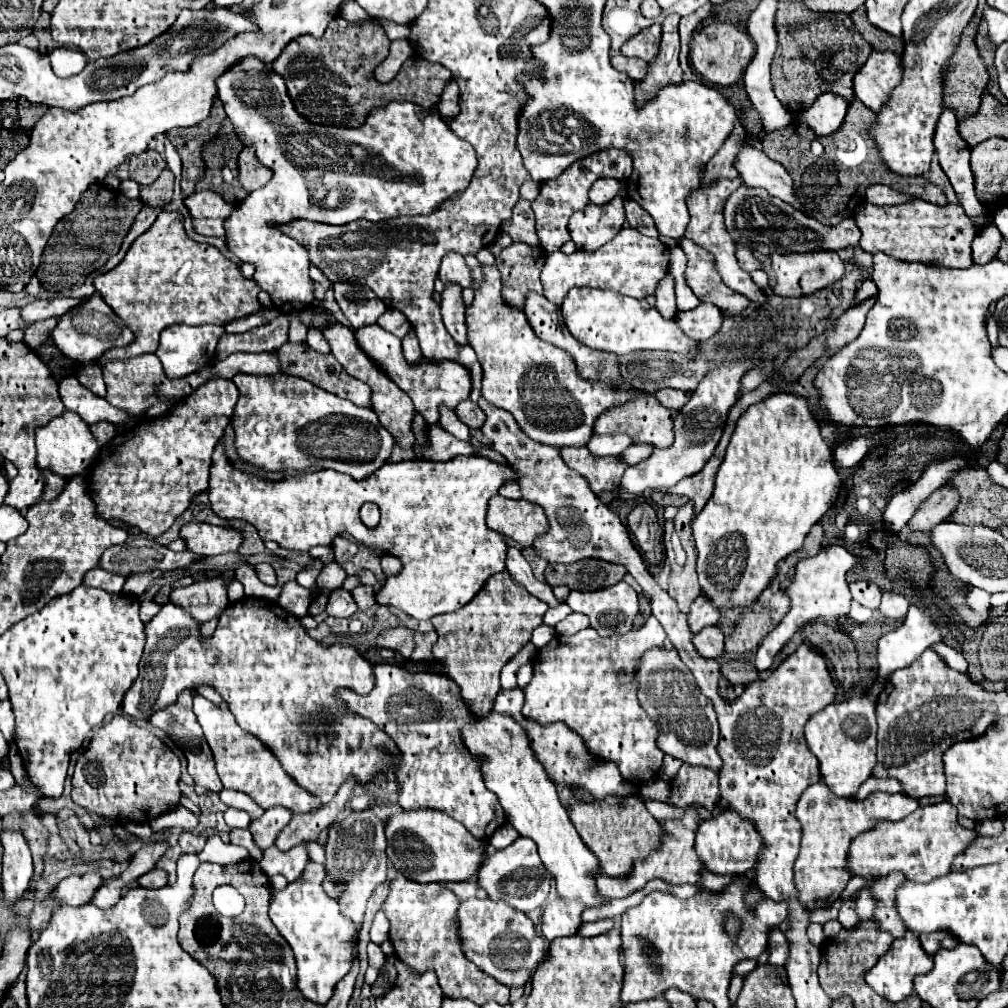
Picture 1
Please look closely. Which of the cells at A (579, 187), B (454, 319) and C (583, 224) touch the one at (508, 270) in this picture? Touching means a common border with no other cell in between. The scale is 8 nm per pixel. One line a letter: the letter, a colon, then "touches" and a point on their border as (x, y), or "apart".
A: touches (543, 249)
B: apart
C: apart

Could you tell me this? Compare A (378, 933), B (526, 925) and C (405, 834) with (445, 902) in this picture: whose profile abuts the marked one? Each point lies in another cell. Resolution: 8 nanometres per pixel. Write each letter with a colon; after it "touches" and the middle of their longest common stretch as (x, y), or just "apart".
A: touches (388, 921)
B: touches (469, 959)
C: touches (419, 882)

